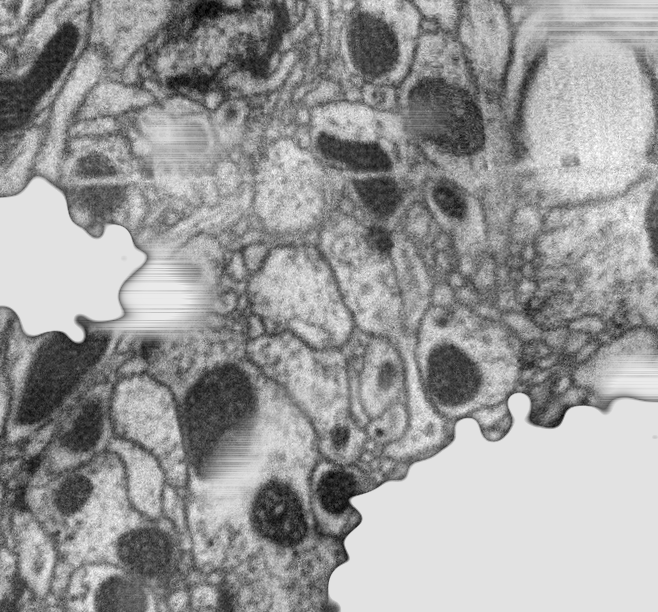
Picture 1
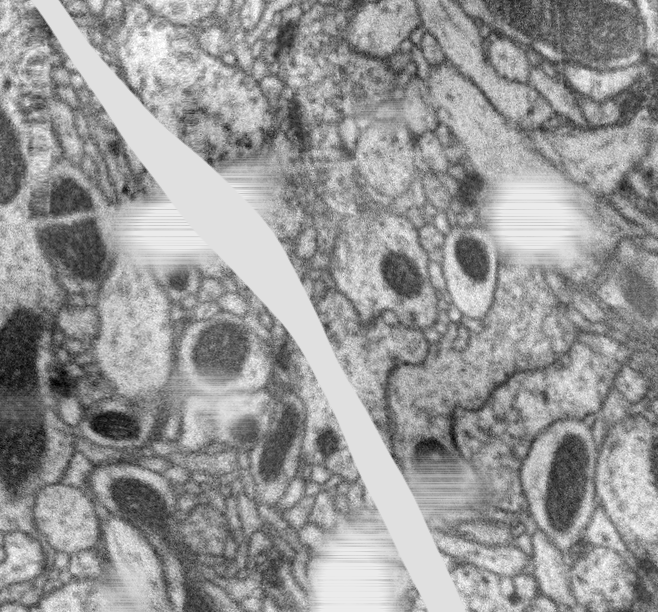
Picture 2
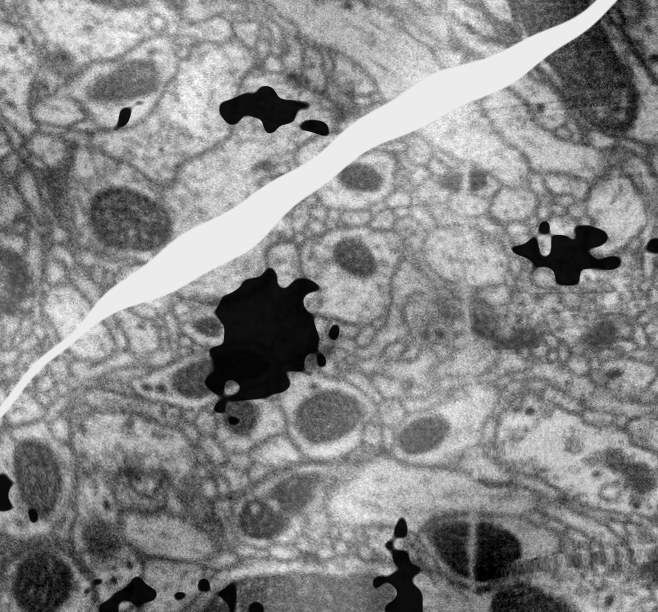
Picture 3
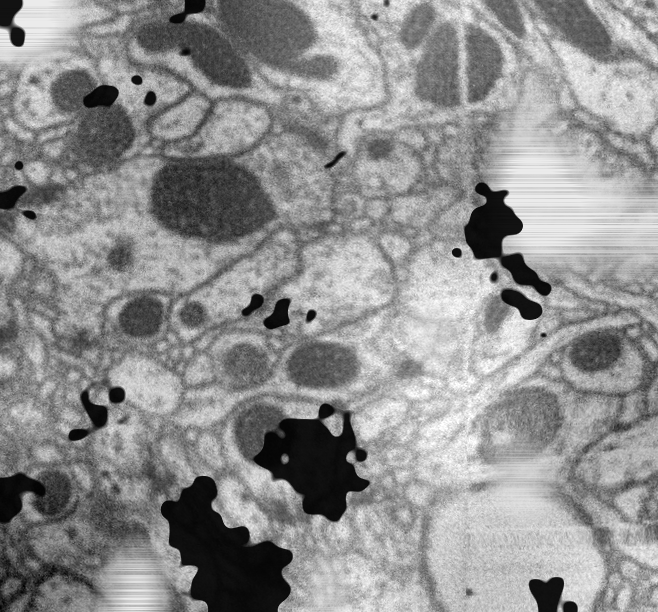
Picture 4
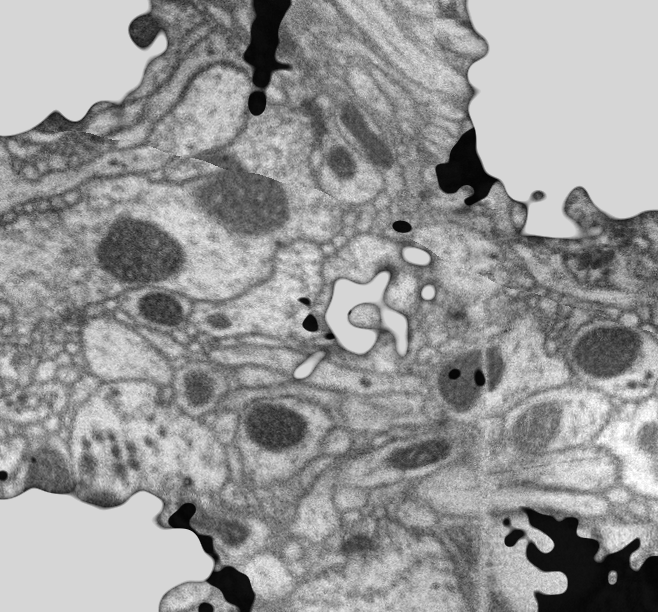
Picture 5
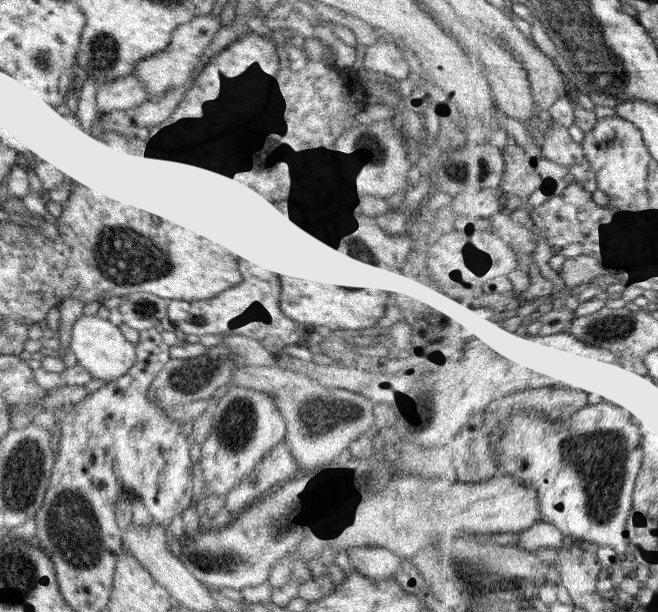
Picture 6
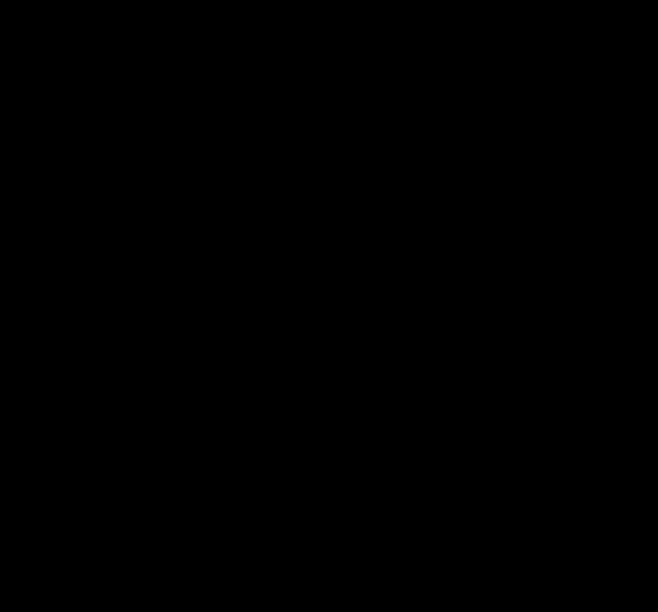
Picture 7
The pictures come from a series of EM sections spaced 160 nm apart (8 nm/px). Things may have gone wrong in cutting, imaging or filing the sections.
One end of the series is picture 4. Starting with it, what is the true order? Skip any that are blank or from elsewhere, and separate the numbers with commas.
4, 1, 5, 6, 3, 2

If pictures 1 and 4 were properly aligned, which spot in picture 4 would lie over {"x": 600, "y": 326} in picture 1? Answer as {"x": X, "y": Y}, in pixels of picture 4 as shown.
{"x": 318, "y": 581}

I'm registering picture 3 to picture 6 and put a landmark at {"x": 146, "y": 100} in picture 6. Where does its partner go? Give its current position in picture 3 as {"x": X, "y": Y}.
{"x": 113, "y": 113}

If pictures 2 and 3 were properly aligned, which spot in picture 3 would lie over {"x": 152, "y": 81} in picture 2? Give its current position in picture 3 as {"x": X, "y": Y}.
{"x": 578, "y": 476}

